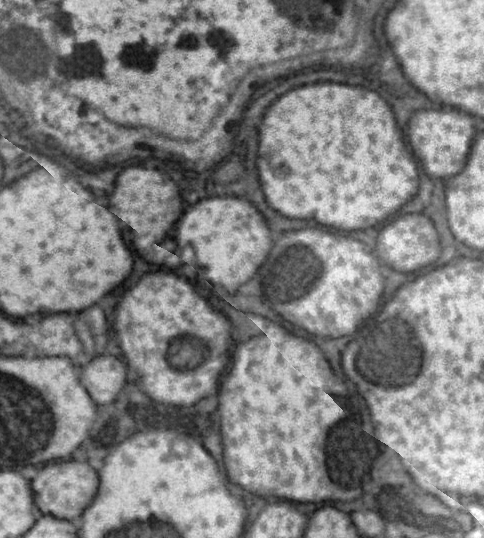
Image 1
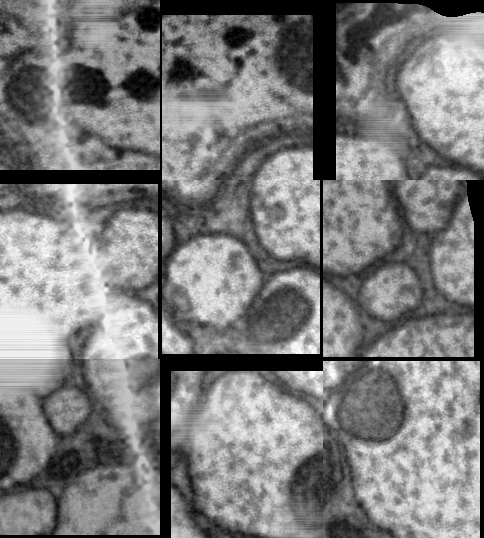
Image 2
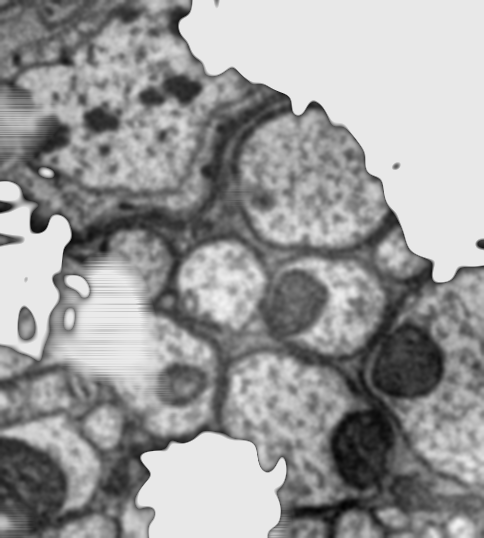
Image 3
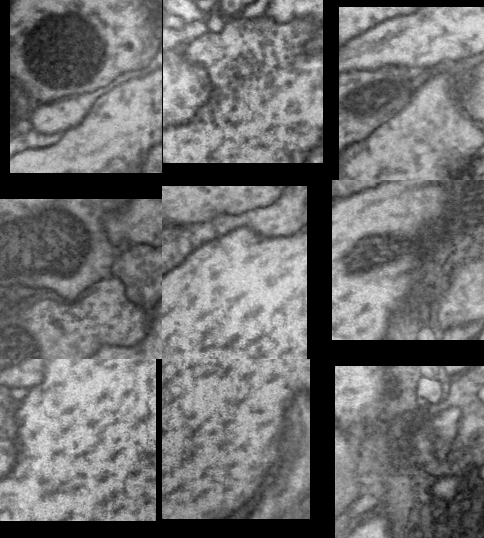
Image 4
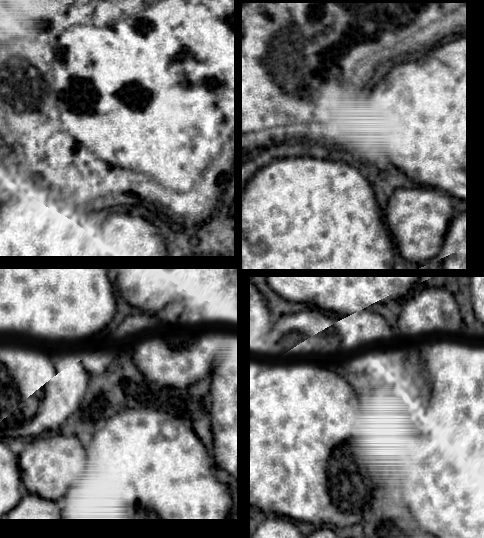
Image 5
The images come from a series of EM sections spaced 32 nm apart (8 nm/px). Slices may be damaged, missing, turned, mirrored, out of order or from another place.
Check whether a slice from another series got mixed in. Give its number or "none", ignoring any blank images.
4

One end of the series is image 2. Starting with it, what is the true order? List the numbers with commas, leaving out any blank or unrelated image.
2, 5, 1, 3

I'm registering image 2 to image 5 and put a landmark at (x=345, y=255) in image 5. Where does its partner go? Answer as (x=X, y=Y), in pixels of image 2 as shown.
(x=354, y=223)

